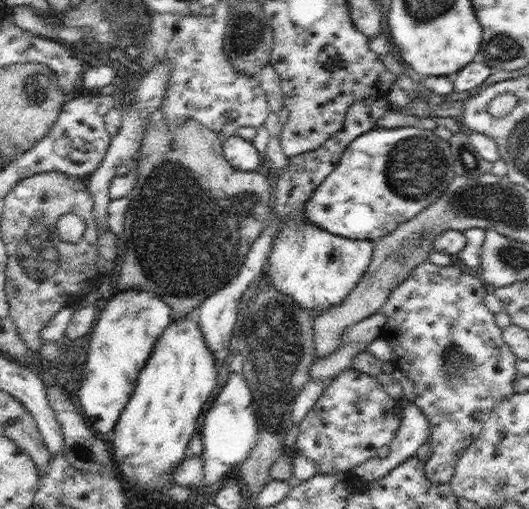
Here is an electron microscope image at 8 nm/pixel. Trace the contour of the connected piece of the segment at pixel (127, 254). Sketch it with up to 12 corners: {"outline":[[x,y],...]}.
{"outline":[[161,108],[134,158],[121,291],[190,316],[239,272],[271,176]]}

